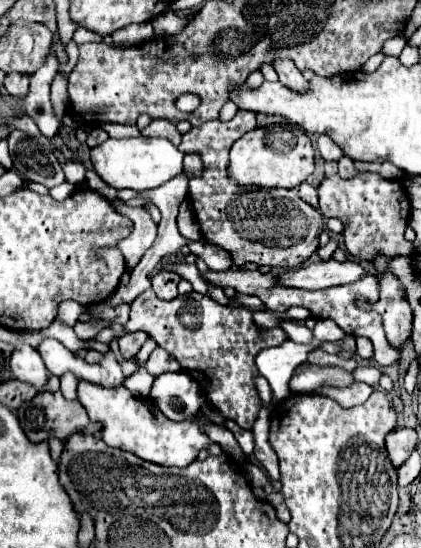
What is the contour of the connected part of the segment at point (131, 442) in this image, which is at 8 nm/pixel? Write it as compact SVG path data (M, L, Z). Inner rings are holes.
M80 382L78 400L86 408L88 416L102 424L102 440L110 448L120 448L136 454L142 460L176 468L186 468L188 464L192 464L202 448L208 448L208 452L214 456L222 454L220 446L206 436L206 432L198 426L194 418L188 418L184 422L170 422L158 410L158 406L154 406L154 402L134 398L124 386L104 388L90 382Z

